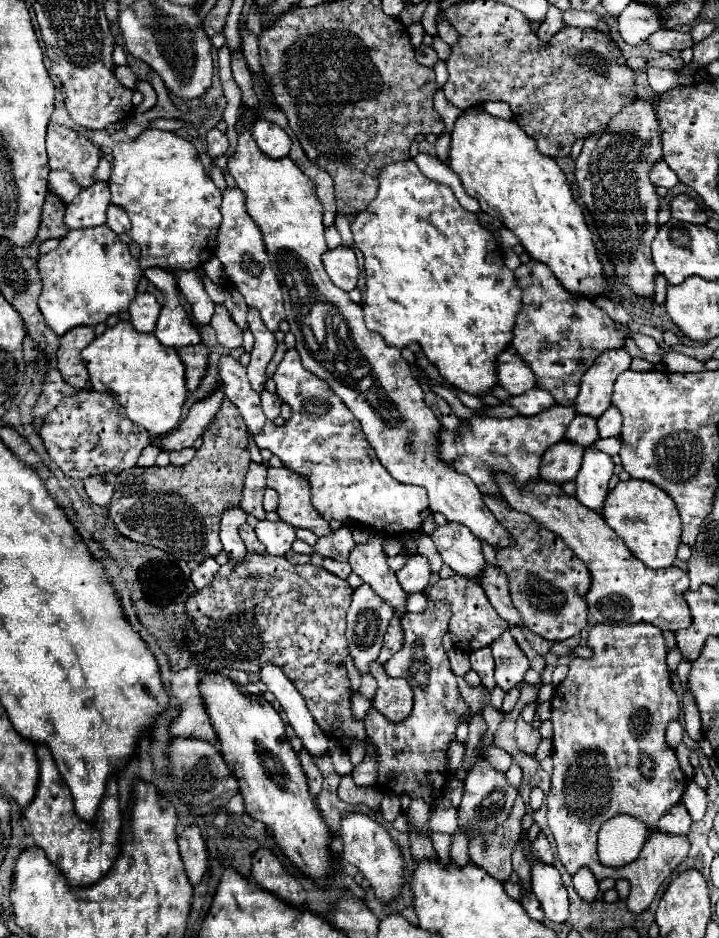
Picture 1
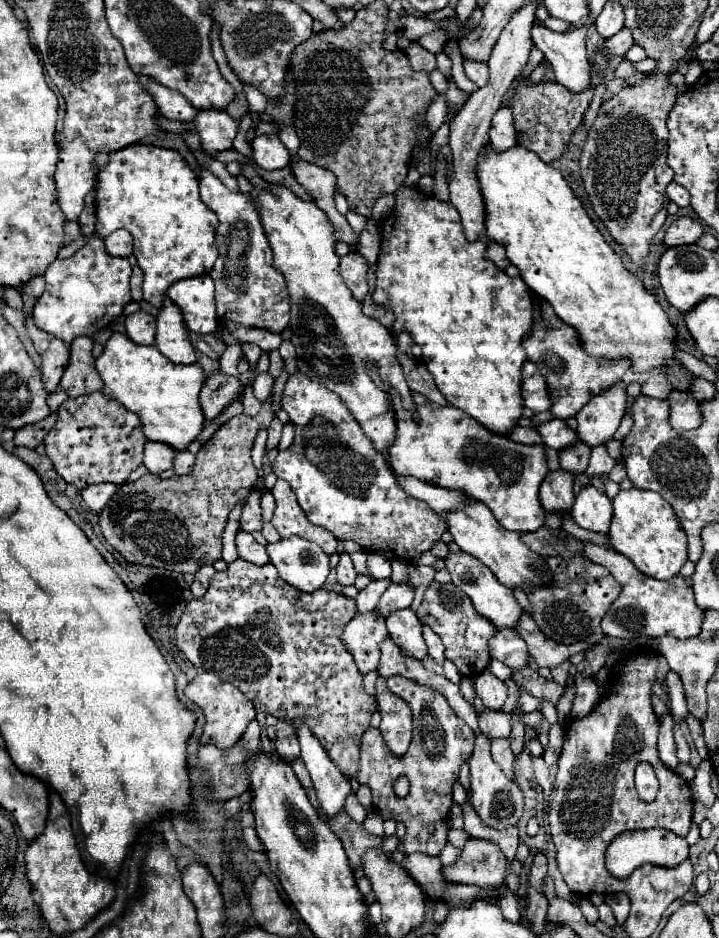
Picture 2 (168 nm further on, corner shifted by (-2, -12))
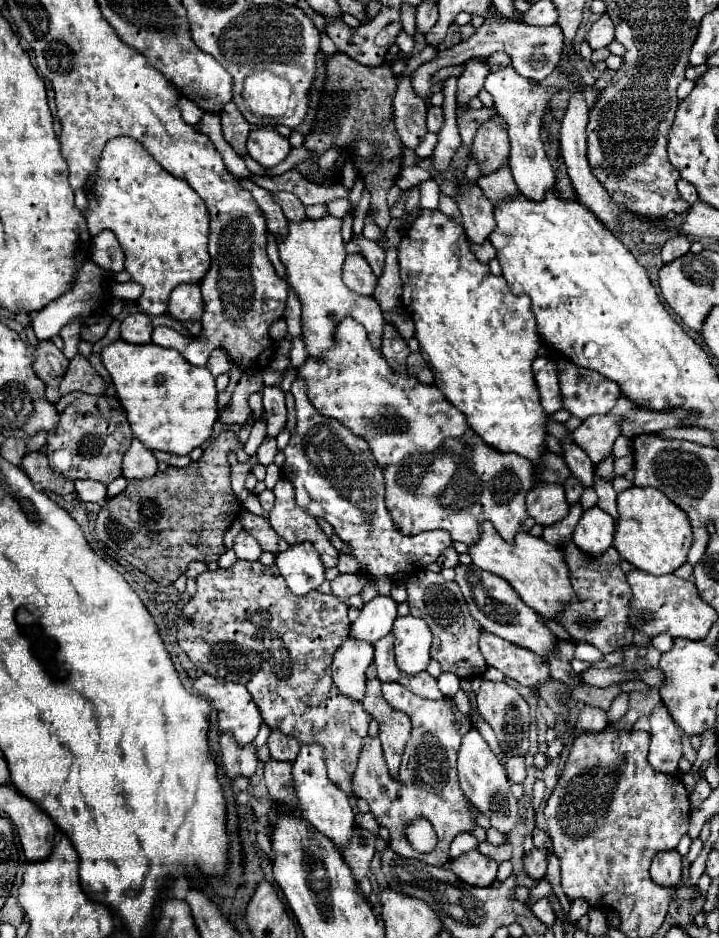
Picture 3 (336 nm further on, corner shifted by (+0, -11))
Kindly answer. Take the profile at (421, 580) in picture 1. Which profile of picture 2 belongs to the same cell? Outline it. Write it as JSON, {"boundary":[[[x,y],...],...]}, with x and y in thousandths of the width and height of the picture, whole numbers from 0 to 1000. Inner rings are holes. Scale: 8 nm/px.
{"boundary":[[[544,623],[530,633],[530,640],[519,652],[530,659],[538,659],[549,650],[569,648],[572,642],[574,642],[574,627],[569,623]]]}

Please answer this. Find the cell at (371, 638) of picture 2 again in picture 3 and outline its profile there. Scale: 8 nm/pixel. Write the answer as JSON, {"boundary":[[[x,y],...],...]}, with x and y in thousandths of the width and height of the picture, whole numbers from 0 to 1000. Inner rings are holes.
{"boundary":[[[483,679],[463,700],[463,726],[474,739],[502,747],[508,739],[508,715],[519,707],[519,688],[505,681]]]}

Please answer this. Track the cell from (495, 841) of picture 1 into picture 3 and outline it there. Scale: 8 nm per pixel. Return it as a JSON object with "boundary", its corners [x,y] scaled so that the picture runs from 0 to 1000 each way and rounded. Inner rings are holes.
{"boundary":[[[655,905],[644,912],[638,912],[636,916],[624,918],[624,926],[647,941],[652,943],[683,943],[688,939],[691,933],[691,918],[675,914],[672,909],[666,909],[663,905]]]}

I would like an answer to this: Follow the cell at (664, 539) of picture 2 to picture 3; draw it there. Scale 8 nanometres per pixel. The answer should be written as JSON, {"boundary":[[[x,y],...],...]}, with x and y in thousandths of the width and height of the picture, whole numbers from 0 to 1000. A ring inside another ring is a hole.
{"boundary":[[[875,519],[858,528],[858,545],[861,555],[855,560],[853,583],[861,587],[864,596],[872,596],[880,604],[905,613],[936,611],[955,598],[955,590],[964,577],[958,553],[919,523],[908,519]],[[878,553],[883,553],[889,560],[869,558]]]}

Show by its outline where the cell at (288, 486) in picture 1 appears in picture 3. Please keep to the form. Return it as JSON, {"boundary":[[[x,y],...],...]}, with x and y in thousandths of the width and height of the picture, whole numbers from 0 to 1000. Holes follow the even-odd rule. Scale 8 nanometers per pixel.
{"boundary":[[[388,511],[380,526],[382,526],[385,534],[374,547],[374,558],[385,566],[385,570],[394,572],[402,581],[419,579],[419,577],[433,577],[441,583],[449,602],[455,607],[466,604],[469,592],[471,592],[469,585],[452,572],[444,558],[435,551],[430,551],[430,547],[424,547],[424,543],[410,538],[408,517],[399,511]]]}

